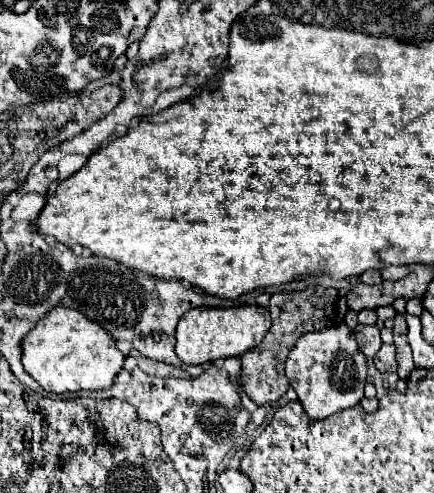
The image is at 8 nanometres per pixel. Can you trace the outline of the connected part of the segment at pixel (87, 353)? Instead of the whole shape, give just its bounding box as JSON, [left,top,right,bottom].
[23,307,125,393]

